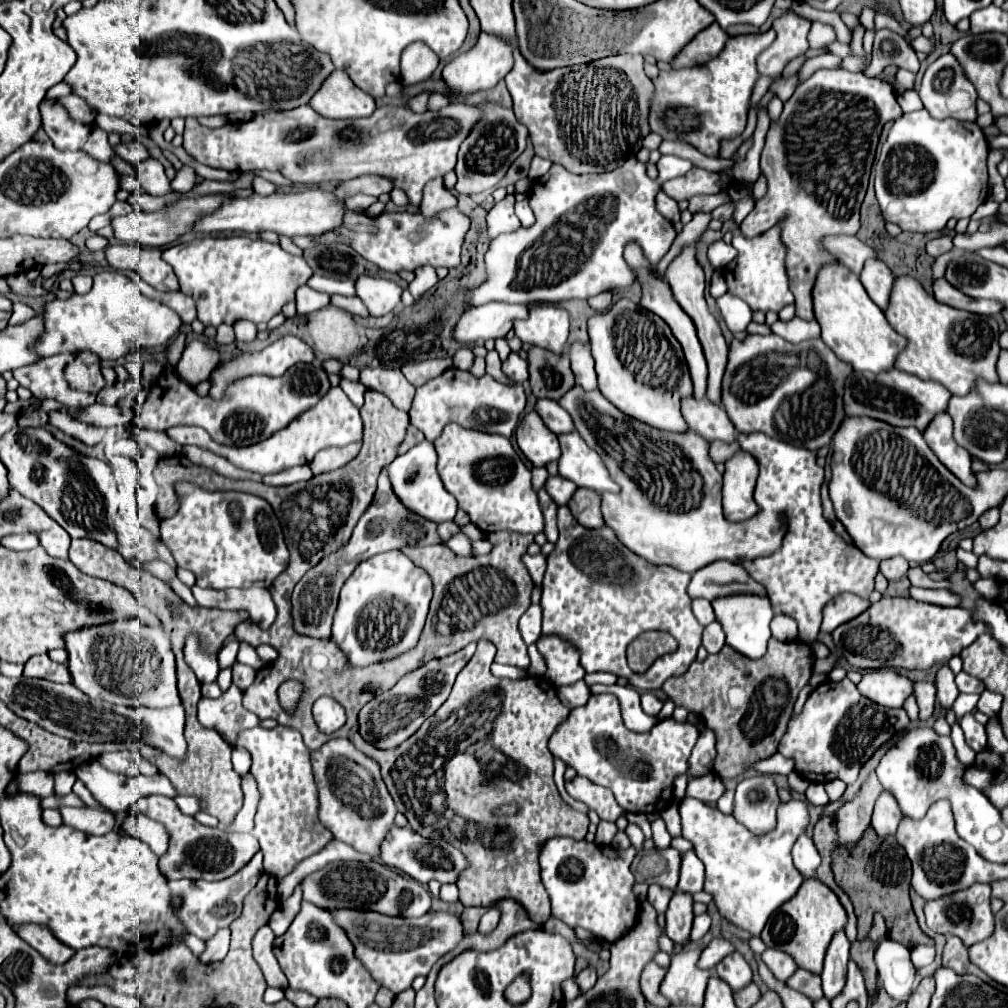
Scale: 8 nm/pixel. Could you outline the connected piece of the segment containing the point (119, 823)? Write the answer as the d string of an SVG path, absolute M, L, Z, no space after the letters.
M122 811L122 815L116 815L116 833L126 833L130 837L138 837L148 847L152 847L154 855L160 859L168 851L168 833L146 815L134 815L130 811Z

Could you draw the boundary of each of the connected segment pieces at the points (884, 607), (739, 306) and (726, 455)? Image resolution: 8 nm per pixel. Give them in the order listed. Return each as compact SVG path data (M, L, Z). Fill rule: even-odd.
M882 597L856 619L840 625L832 633L832 639L838 653L856 669L930 669L932 665L948 663L954 655L960 655L964 647L974 643L974 639L984 633L992 635L992 629L984 621L974 621L970 609L930 605L912 597Z
M726 293L726 295L718 297L716 303L720 305L722 317L732 333L746 331L746 325L752 321L752 311L750 311L750 305L746 301L738 299L736 295Z
M712 441L712 443L710 443L710 459L712 459L714 463L726 463L726 461L734 455L736 449L738 449L738 443L726 445L726 443L722 443L722 441Z

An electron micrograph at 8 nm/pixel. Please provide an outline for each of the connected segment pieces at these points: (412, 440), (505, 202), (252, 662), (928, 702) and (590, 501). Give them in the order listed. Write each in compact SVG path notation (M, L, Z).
M408 427L408 433L406 433L406 439L404 439L404 443L402 443L402 447L400 447L400 453L406 453L410 447L414 447L416 443L420 443L420 441L424 441L424 435L422 435L422 431L418 431L416 427Z
M506 195L506 199L502 199L500 203L496 203L488 215L486 215L486 221L488 221L488 237L494 239L498 237L500 233L508 233L508 231L516 231L520 229L520 219L516 217L514 213L514 195Z
M242 643L242 645L240 645L240 651L238 651L238 663L250 665L250 667L254 667L254 669L260 667L260 659L258 659L258 655L256 655L256 651L254 651L252 645L248 645L248 643Z
M914 683L914 697L920 707L920 721L928 721L934 715L936 707L936 687L934 683Z
M578 489L574 493L574 499L568 503L568 507L580 525L584 525L586 529L600 529L600 527L604 527L600 501L602 499L596 491Z

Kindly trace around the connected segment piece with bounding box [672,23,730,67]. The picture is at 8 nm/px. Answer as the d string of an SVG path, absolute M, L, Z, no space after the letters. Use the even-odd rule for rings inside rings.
M712 23L710 27L706 27L706 31L700 31L694 37L694 41L688 43L688 47L680 51L680 55L674 59L672 65L680 65L680 67L704 65L708 63L708 59L722 53L722 47L726 47L728 39L730 39L728 33L722 31L718 23Z

